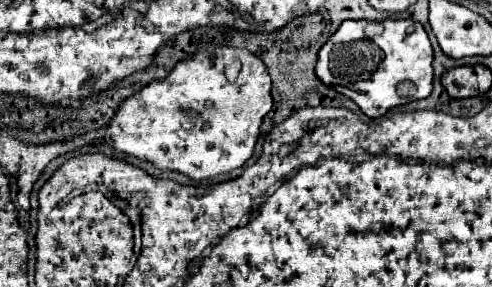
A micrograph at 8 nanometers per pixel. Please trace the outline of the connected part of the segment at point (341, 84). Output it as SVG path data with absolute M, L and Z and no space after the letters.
M345 20L337 32L321 46L317 54L317 76L325 86L331 86L339 94L351 98L359 110L369 118L379 118L395 106L409 104L413 100L427 98L433 88L433 48L425 28L415 20Z

